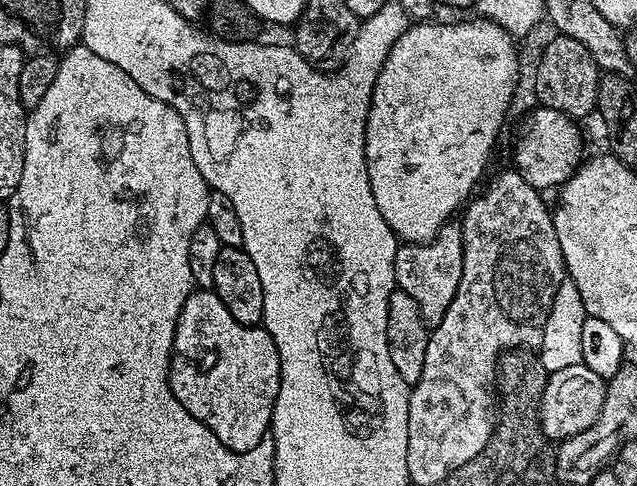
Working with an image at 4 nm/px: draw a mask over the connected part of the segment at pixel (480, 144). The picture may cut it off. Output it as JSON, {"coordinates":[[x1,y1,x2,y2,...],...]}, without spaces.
{"coordinates":[[477,20,458,21,455,25,411,24,404,35,396,39,392,51,388,51,388,59,384,59,382,64,386,84,375,98,369,154,380,215,384,215,386,221,398,219,390,213,408,215,408,219,400,217,402,225,392,227,394,233,404,229,412,235,412,239,425,237,431,241,440,227,453,218,450,216,454,212,457,214,471,200,472,194,479,188,478,180,494,153,506,108,518,85,518,53,514,50,515,38,505,29,501,29,495,21]]}

